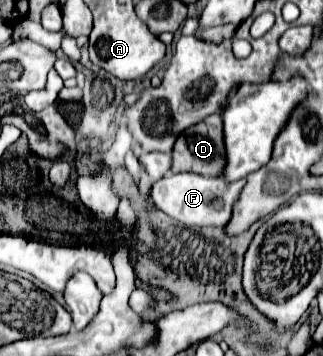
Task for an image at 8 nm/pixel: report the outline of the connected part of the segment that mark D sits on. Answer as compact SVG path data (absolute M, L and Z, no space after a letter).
M210 115L198 125L180 133L172 159L172 173L194 171L200 175L222 177L222 169L226 167L222 117Z

